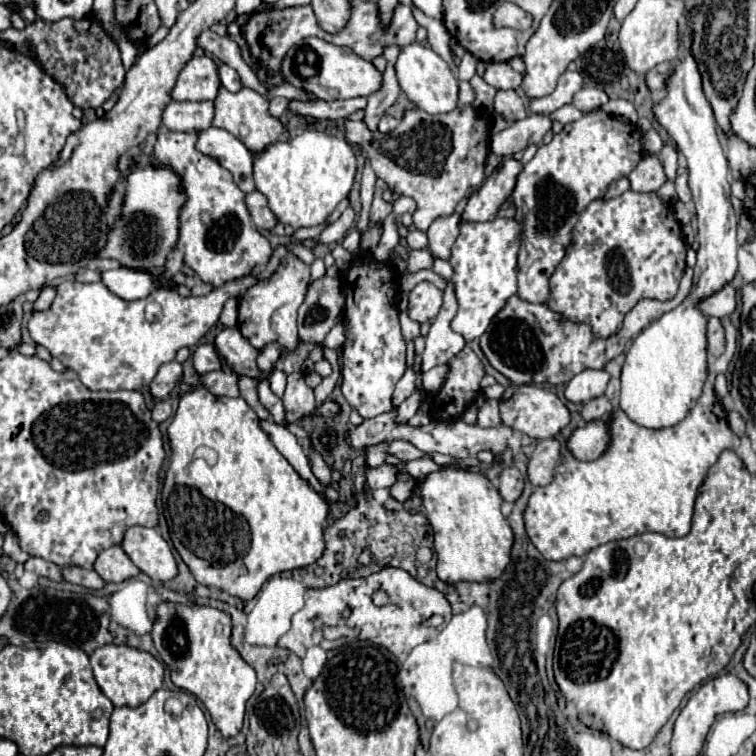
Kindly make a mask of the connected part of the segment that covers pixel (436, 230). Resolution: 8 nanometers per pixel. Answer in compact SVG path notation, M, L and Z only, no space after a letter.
M449 214L449 216L441 216L437 218L429 230L429 250L431 254L439 254L439 258L449 258L451 246L455 242L455 238L459 236L459 224L461 224L461 216L459 214Z

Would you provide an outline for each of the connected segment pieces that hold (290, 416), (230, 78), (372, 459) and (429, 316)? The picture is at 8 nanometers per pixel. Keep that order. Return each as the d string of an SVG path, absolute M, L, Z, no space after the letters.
M301 372L289 374L287 390L283 394L285 404L285 420L287 424L299 424L303 418L313 414L313 390L305 384L305 376Z
M219 64L219 80L221 80L221 84L223 84L227 90L231 90L231 92L235 92L235 90L241 88L239 74L237 74L233 68L229 68L227 64Z
M369 446L367 448L367 466L381 466L387 456L387 446Z
M419 282L409 294L409 316L417 322L433 322L439 306L441 306L443 292L433 286L431 282Z

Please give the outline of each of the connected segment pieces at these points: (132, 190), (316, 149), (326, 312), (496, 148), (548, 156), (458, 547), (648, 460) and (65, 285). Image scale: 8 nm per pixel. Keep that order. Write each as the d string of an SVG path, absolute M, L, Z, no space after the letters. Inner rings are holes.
M137 164L137 168L127 176L125 184L127 184L127 196L125 196L123 214L115 222L115 226L111 228L107 250L103 250L103 254L99 254L99 258L113 258L113 260L119 260L121 266L137 268L137 270L151 270L153 274L161 276L163 274L163 264L167 260L167 254L171 252L171 248L175 248L175 242L177 242L179 210L181 210L181 206L185 202L185 194L179 188L181 180L169 168L161 168L161 166L153 166L153 164L147 164L145 168L141 168Z
M307 128L285 142L271 144L255 158L253 180L261 194L267 196L269 208L281 224L319 226L349 196L357 174L357 158L343 136Z
M323 276L309 284L305 296L305 320L299 322L299 340L323 342L327 332L343 320L345 296L335 278Z
M529 114L525 120L509 124L505 130L491 136L491 152L497 156L523 152L531 142L541 144L551 130L553 120L543 114Z
M595 110L581 120L567 124L549 144L543 144L537 150L529 164L525 164L511 194L523 226L517 264L519 298L527 302L547 300L549 276L561 262L565 248L571 244L571 230L579 214L591 200L603 198L611 182L629 176L643 154L639 138L641 132L635 124L627 124L603 110Z
M455 462L417 482L415 494L421 496L423 512L433 526L439 578L447 584L499 578L509 562L513 530L501 514L501 496L489 478L483 472L469 472L467 466Z
M709 376L703 388L701 398L689 410L687 418L673 428L649 430L627 418L623 410L613 410L609 420L609 446L605 454L593 462L577 460L575 456L567 456L561 466L555 468L555 476L547 486L533 488L523 518L529 540L547 560L565 560L573 556L585 556L589 550L613 542L623 540L643 532L659 532L671 538L687 536L691 530L691 518L695 510L695 500L699 496L699 488L707 478L709 468L717 462L723 450L737 450L739 438L727 424L727 414L713 392L715 376Z
M84 269L75 275L74 280L63 280L57 286L57 296L51 308L33 312L27 328L31 338L39 346L45 346L51 356L59 358L69 370L77 372L79 380L89 390L143 390L149 386L161 364L175 360L179 348L195 346L211 330L219 320L227 298L245 294L255 282L253 276L245 276L215 288L207 296L189 298L183 298L175 286L169 286L155 290L149 298L127 302L107 290L98 270ZM147 302L161 304L161 320L149 322L145 318Z

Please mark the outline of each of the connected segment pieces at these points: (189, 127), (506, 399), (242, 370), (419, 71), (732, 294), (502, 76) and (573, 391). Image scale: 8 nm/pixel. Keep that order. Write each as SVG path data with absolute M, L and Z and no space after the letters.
M171 100L163 110L163 126L181 132L201 132L211 126L213 102L175 102Z
M511 384L503 398L499 400L501 404L501 420L505 426L519 430L523 434L527 434L529 438L553 438L557 436L571 420L571 414L567 410L567 406L559 400L559 396L547 388L535 386L535 384Z
M223 328L223 332L219 332L215 338L215 348L233 372L255 380L261 378L263 372L257 368L259 352L249 344L249 340L243 338L237 328Z
M413 42L401 48L401 54L395 62L395 72L397 72L397 80L401 90L407 94L407 98L421 110L429 112L429 114L443 114L443 112L451 112L457 106L457 78L451 74L447 62L435 54L431 48Z
M727 284L723 290L719 290L719 294L713 294L711 298L707 298L707 302L703 302L703 306L699 306L703 310L703 314L707 318L717 316L717 318L727 318L735 312L737 308L737 290L733 284Z
M491 62L487 64L487 84L497 90L517 90L523 84L523 76L509 62Z
M583 370L567 384L565 398L569 402L583 404L597 396L603 396L607 384L609 384L609 374L605 370Z

